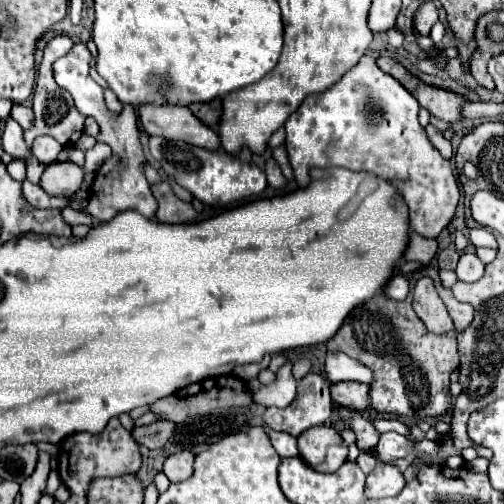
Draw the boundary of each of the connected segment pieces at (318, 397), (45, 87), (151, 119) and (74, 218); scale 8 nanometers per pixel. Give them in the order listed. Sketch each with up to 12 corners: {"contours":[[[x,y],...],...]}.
{"contours":[[[308,373],[286,409],[268,407],[270,429],[298,437],[330,413],[330,383]],[[56,35],[38,67],[32,109],[24,131],[28,149],[40,135],[74,145],[86,117],[76,111],[52,75],[52,63],[74,41]],[[140,107],[148,135],[220,151],[188,107]],[[65,207],[62,217],[70,226],[92,225],[89,214]]]}

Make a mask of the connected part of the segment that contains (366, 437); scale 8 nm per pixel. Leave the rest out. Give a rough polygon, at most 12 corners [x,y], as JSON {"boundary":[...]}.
{"boundary":[[340,409],[340,417],[356,433],[356,445],[372,451],[380,433],[358,411]]}

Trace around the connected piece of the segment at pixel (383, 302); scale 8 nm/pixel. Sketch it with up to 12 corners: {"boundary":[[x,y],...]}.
{"boundary":[[430,277],[454,329],[432,335],[404,301],[356,307],[326,343],[372,369],[372,407],[420,419],[450,411],[468,303]]}

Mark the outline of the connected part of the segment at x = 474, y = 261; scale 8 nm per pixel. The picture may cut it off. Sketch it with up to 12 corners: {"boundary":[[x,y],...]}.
{"boundary":[[464,253],[456,269],[458,281],[474,283],[484,263],[474,253]]}

